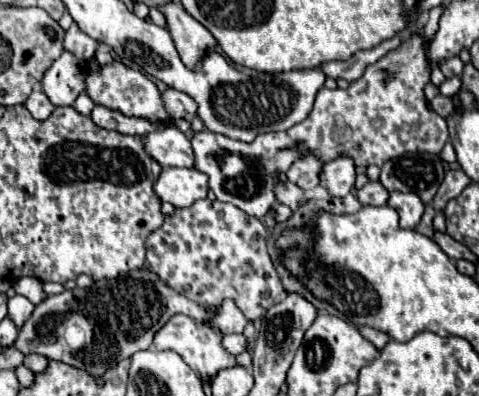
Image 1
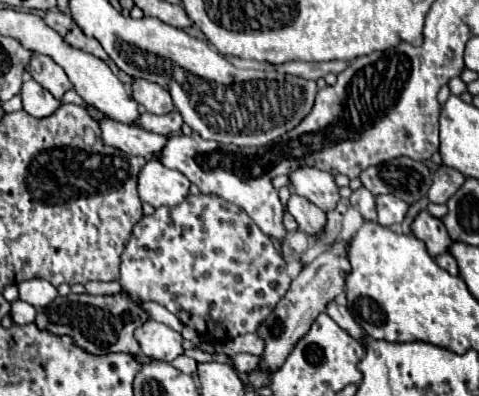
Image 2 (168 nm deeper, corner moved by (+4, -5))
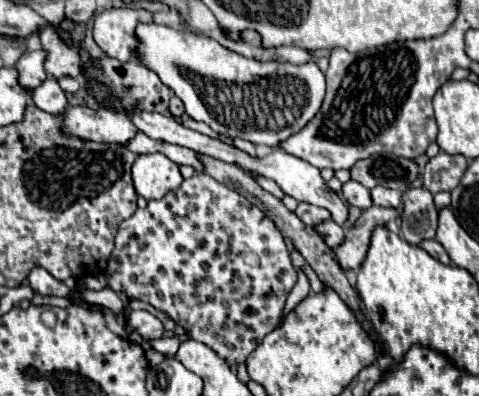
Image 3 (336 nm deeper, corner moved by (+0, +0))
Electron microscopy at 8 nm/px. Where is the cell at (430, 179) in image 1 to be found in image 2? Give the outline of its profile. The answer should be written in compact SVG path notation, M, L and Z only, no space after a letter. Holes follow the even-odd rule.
M399 157L383 165L367 167L359 179L373 195L391 193L407 203L415 203L427 195L431 187L431 173L427 165L409 157Z

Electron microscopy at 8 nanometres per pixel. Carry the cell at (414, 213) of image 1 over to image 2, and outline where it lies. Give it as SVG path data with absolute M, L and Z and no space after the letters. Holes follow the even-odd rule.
M379 195L375 199L375 205L377 205L379 223L385 225L385 227L389 227L393 223L401 223L407 209L409 209L409 205L395 195Z

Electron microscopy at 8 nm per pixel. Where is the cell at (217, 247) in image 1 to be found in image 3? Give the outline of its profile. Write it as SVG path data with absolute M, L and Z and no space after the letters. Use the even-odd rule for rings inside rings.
M195 174L163 200L151 200L147 208L137 210L129 220L121 222L105 278L115 292L125 292L129 298L149 302L169 314L193 340L207 344L235 368L279 324L285 300L297 282L297 272L283 234L265 212L215 178Z

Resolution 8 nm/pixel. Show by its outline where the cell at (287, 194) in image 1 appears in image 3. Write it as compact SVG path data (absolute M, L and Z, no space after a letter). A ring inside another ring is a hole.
M323 220L323 222L319 222L319 224L315 224L315 230L323 236L323 240L325 240L325 244L329 246L329 248L335 248L335 246L339 246L341 242L343 242L343 228L335 222L335 220Z

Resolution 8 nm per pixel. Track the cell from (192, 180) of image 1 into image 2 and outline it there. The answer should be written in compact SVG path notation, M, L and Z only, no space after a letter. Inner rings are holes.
M147 161L139 173L137 189L141 201L153 207L175 207L189 195L189 179L173 169L167 169L159 161Z

